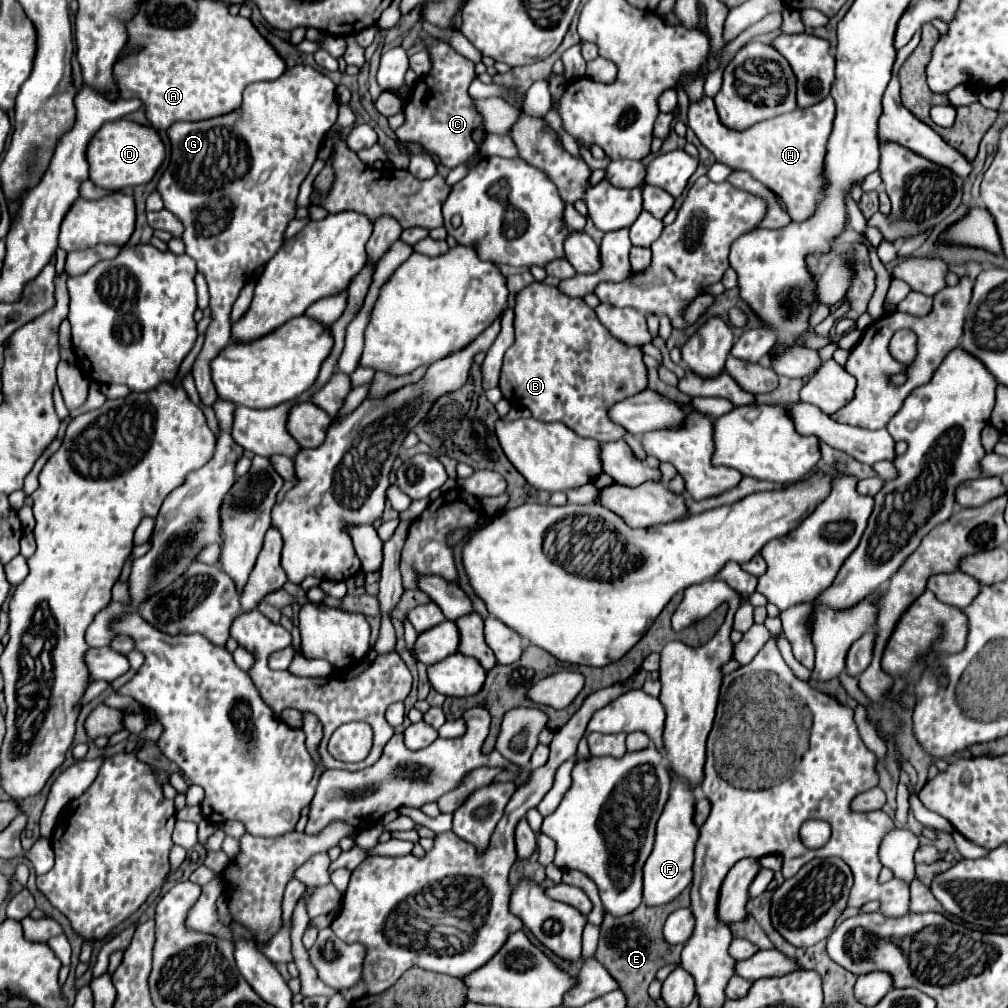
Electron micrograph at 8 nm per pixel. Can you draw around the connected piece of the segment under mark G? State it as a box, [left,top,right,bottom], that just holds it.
[155,66,339,408]

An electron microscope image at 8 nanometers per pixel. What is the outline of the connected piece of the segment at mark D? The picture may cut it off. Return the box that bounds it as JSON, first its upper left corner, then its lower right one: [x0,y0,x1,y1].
[85,120,165,190]

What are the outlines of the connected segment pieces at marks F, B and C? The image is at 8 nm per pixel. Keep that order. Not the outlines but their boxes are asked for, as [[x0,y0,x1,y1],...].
[[643,776,697,906],[499,280,647,442],[395,32,485,168]]

